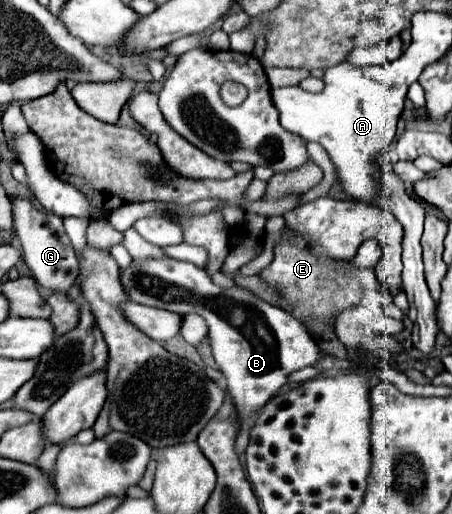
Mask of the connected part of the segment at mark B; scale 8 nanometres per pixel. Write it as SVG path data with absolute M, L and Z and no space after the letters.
M171 257L133 259L127 269L121 269L121 285L135 303L173 313L197 313L207 321L213 357L227 379L227 389L241 421L263 407L289 381L293 371L311 367L329 355L317 347L293 315L259 299L247 287L223 289L215 285L203 269L189 261Z

